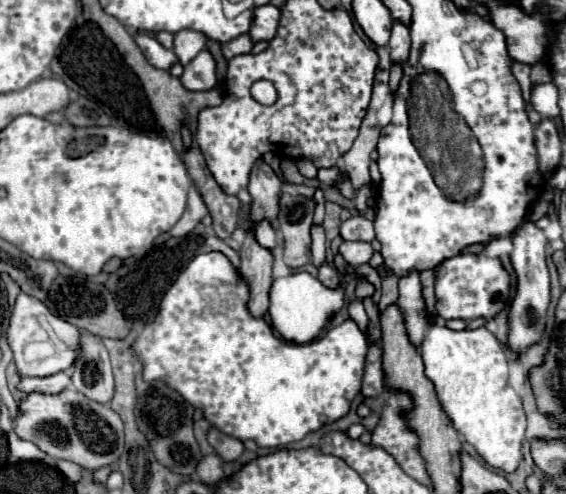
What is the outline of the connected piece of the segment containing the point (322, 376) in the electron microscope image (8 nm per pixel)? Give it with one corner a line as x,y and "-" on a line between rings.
219,251
195,255
163,293
155,319
131,345
143,365
143,379
159,379
173,387
173,391
195,409
201,409
203,417
225,435
239,441
253,439
257,447
267,449
301,441
307,433
347,415
351,401
361,391
367,355
365,333
357,323
347,319
309,343
289,343
273,335
265,317
253,317
247,303
249,283
225,255

